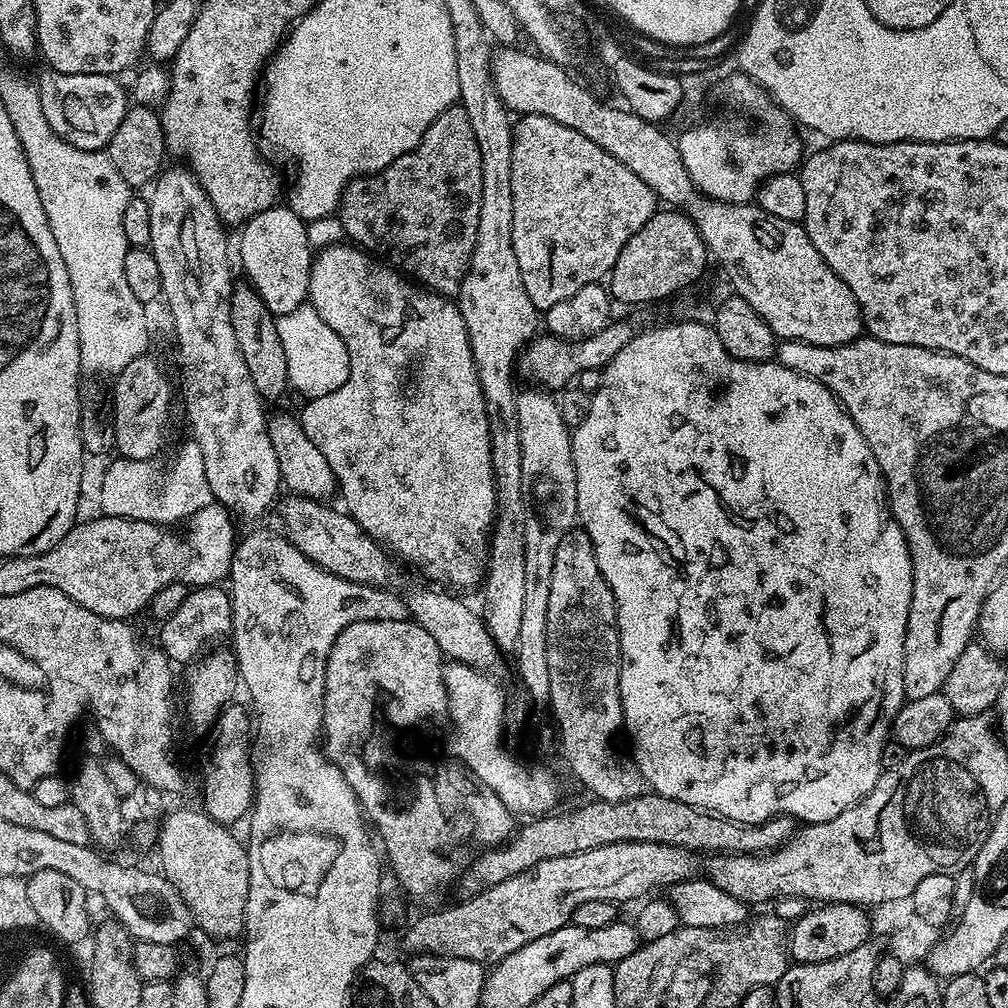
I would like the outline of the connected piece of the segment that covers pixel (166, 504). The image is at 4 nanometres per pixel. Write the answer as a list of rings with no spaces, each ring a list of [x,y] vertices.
[[[187,439],[169,458],[166,466],[155,459],[115,457],[103,483],[103,515],[127,520],[149,521],[161,526],[174,526],[213,503],[210,484],[206,479],[202,452],[193,439]]]

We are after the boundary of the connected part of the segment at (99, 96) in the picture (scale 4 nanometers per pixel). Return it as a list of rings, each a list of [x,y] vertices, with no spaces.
[[[49,68],[43,71],[38,79],[39,97],[51,129],[79,149],[105,149],[130,107],[127,89],[123,88],[116,76],[62,74]]]

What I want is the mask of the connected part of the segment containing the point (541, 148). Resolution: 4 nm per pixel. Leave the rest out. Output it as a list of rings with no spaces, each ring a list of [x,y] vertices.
[[[520,116],[513,130],[513,244],[518,267],[531,302],[539,310],[558,306],[570,294],[578,294],[582,286],[603,281],[618,262],[622,246],[658,211],[656,192],[630,170],[614,154],[606,154],[598,142],[590,142],[586,134],[554,122],[545,116]]]

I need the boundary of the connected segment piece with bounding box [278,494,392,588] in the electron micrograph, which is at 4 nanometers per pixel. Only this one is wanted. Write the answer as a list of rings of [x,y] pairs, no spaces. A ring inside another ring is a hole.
[[[285,495],[278,504],[280,520],[284,523],[283,535],[287,536],[291,544],[298,546],[298,550],[302,550],[306,558],[310,558],[330,574],[375,588],[385,587],[392,576],[388,558],[384,554],[385,549],[364,532],[362,526],[358,526],[358,522],[347,511],[335,512],[334,509],[327,508],[328,506],[327,503],[308,500],[304,496]]]

